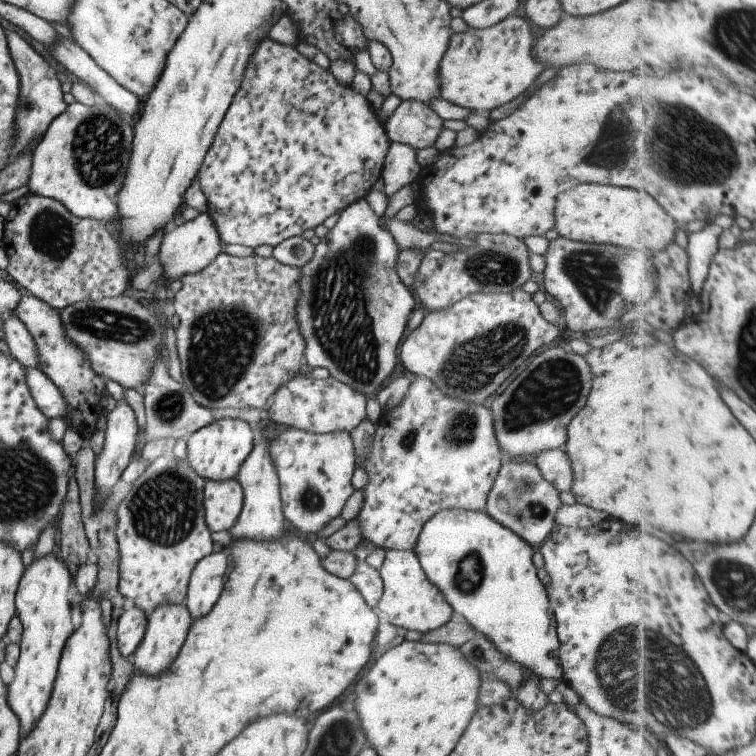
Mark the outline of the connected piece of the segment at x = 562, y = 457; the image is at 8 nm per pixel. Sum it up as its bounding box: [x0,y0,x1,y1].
[533,448,573,492]

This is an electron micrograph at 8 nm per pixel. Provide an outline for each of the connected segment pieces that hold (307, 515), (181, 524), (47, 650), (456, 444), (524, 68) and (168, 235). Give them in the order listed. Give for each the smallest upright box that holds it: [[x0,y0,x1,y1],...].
[[269,427,355,534],[115,452,213,615],[7,552,73,734],[356,376,502,551],[437,15,544,114],[157,213,223,281]]

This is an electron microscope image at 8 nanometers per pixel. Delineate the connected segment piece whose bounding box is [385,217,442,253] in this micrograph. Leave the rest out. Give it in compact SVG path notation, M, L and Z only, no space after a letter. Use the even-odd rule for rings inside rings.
M391 218L385 222L386 230L391 233L391 237L397 248L401 249L416 249L423 250L425 253L427 248L430 248L432 242L441 241L442 236L432 232L423 233L419 231L410 222L401 222L397 218Z

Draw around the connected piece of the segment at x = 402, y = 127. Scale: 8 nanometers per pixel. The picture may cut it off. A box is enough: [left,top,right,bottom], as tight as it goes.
[383,100,443,149]

